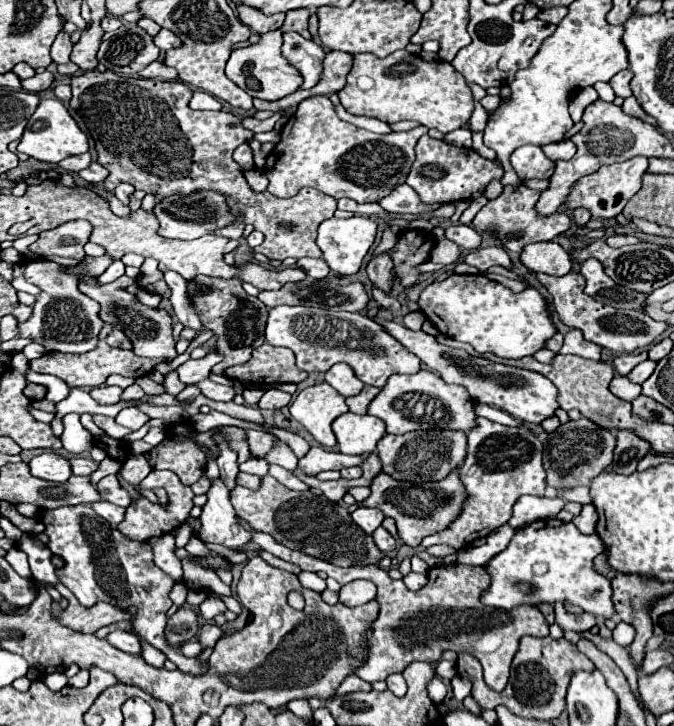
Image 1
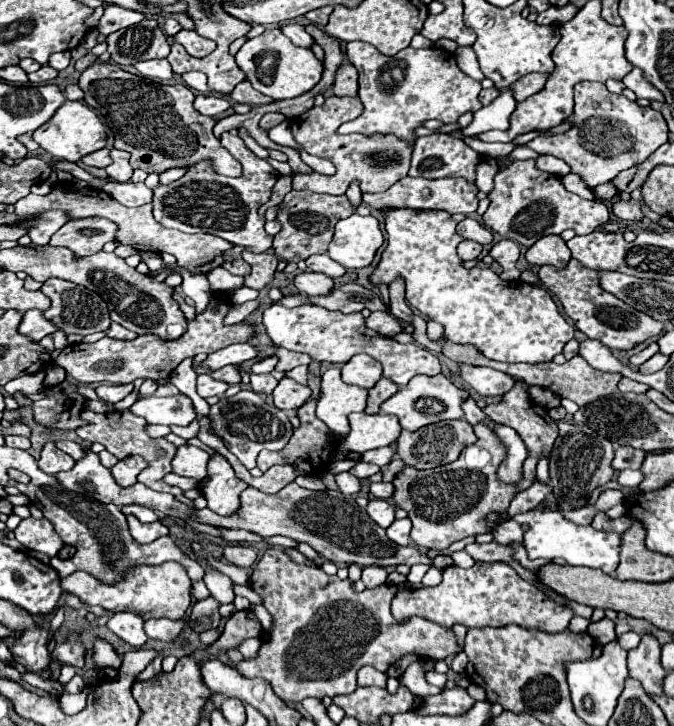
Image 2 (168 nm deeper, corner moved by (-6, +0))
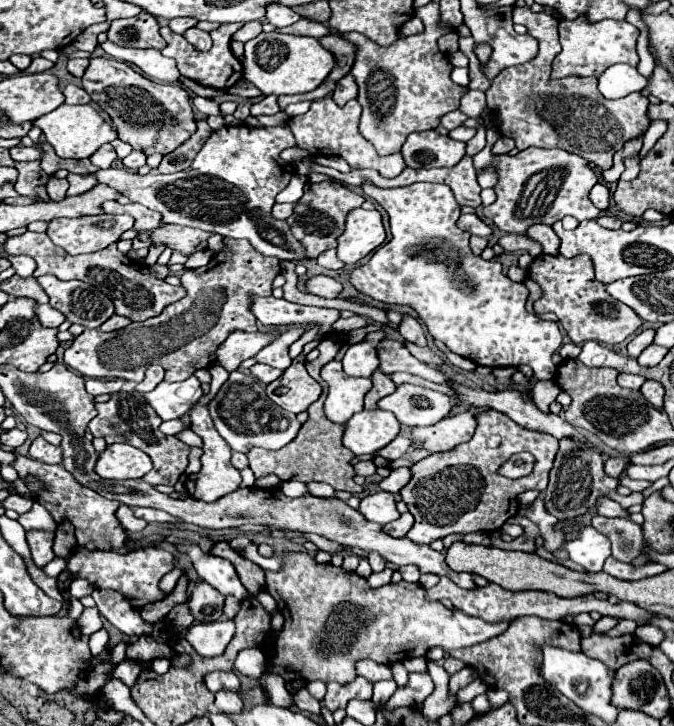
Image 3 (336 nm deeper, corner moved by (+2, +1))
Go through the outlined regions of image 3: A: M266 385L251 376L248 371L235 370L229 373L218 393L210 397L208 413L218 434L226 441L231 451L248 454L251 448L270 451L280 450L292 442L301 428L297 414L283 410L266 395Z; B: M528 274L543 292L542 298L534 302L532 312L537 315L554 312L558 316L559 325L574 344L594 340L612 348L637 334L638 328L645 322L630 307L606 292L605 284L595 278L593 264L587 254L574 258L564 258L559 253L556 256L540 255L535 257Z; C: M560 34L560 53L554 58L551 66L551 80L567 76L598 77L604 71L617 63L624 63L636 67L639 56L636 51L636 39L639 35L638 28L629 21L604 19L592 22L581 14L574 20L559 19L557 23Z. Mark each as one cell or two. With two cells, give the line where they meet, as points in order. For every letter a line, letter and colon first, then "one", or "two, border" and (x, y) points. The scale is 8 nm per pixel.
A: one
B: one
C: one

